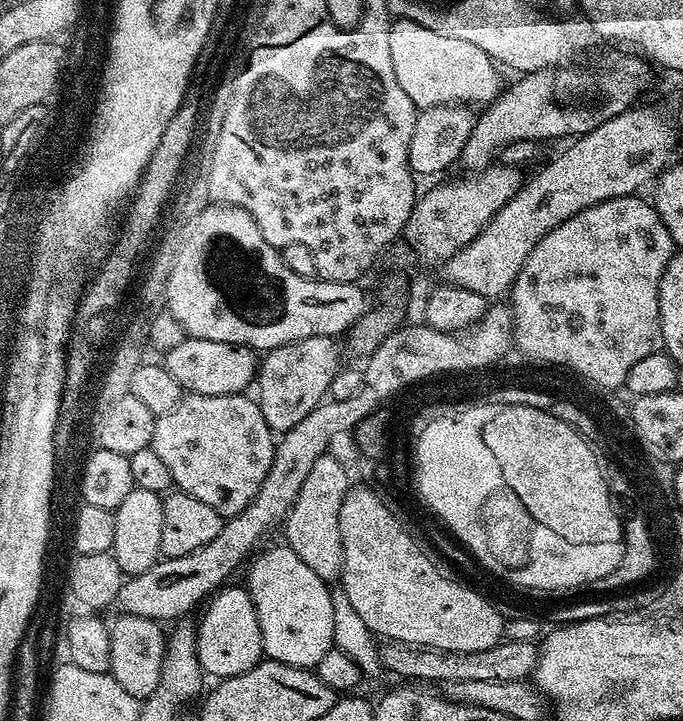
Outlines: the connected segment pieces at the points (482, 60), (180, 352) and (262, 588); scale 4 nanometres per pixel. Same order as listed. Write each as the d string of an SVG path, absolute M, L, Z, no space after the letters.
M392 20L390 62L394 62L398 86L406 90L410 102L414 102L420 110L443 104L487 106L502 91L500 76L496 73L497 65L482 50L478 50L474 42L462 42L462 38L438 34L413 20Z
M185 338L182 343L169 352L163 353L162 363L170 378L178 381L178 386L185 393L210 394L211 396L239 396L245 391L247 384L251 385L258 375L258 364L254 359L253 349L245 348L239 344L226 342L210 342L209 340L194 340Z
M286 546L272 548L254 560L246 587L258 614L265 657L290 666L315 669L326 650L334 646L332 588Z

